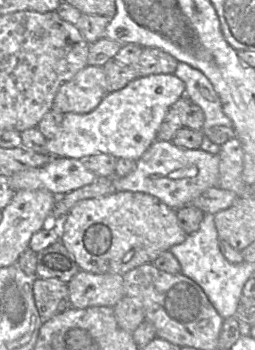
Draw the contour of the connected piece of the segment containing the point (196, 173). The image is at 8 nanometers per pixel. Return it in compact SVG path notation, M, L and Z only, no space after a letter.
M155 140L136 161L136 168L123 177L113 177L115 191L147 193L174 210L190 205L209 188L217 187L219 157L202 149L179 148L172 141Z

